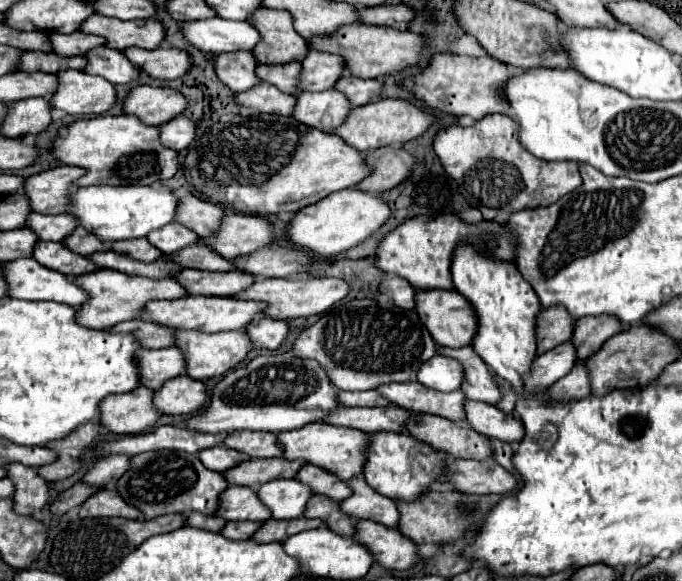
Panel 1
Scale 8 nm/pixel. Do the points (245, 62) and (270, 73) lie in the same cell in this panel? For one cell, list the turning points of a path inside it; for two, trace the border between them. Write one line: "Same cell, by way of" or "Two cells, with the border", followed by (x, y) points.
Two cells, with the border (258, 64), (256, 70), (257, 77), (261, 79), (262, 82)

